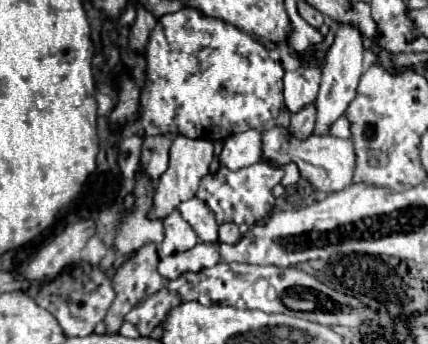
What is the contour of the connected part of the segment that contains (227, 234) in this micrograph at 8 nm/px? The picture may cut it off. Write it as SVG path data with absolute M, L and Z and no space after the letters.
M224 222L220 228L218 228L218 234L220 234L220 240L232 244L232 240L236 240L236 236L240 234L238 226L234 222Z

